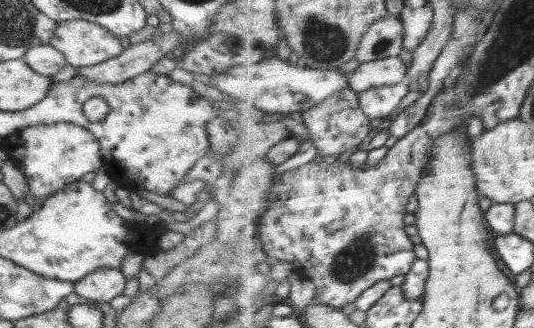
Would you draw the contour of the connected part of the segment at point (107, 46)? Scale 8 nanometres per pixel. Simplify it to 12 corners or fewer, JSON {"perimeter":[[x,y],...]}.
{"perimeter":[[97,23],[57,24],[49,44],[77,68],[113,59],[122,39]]}

